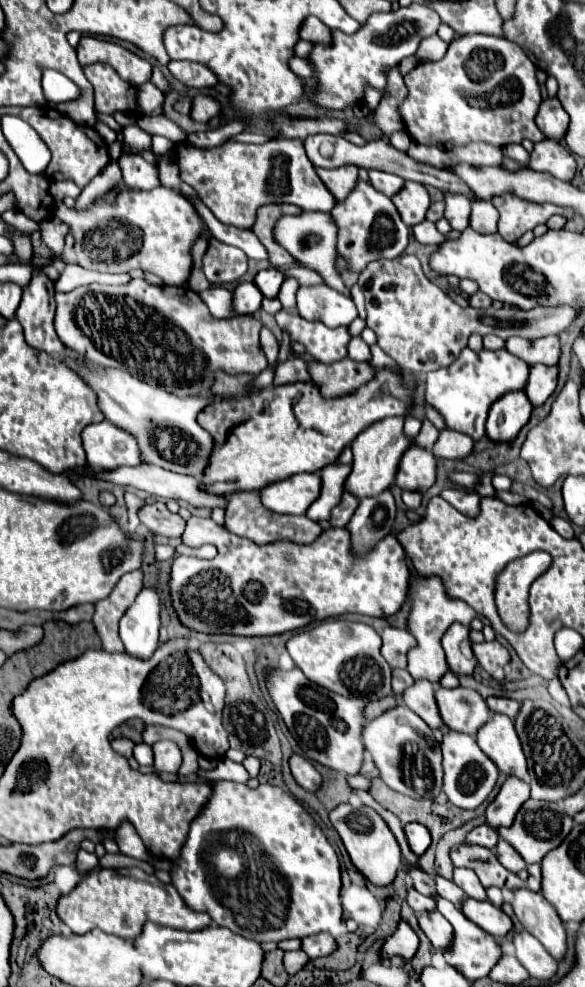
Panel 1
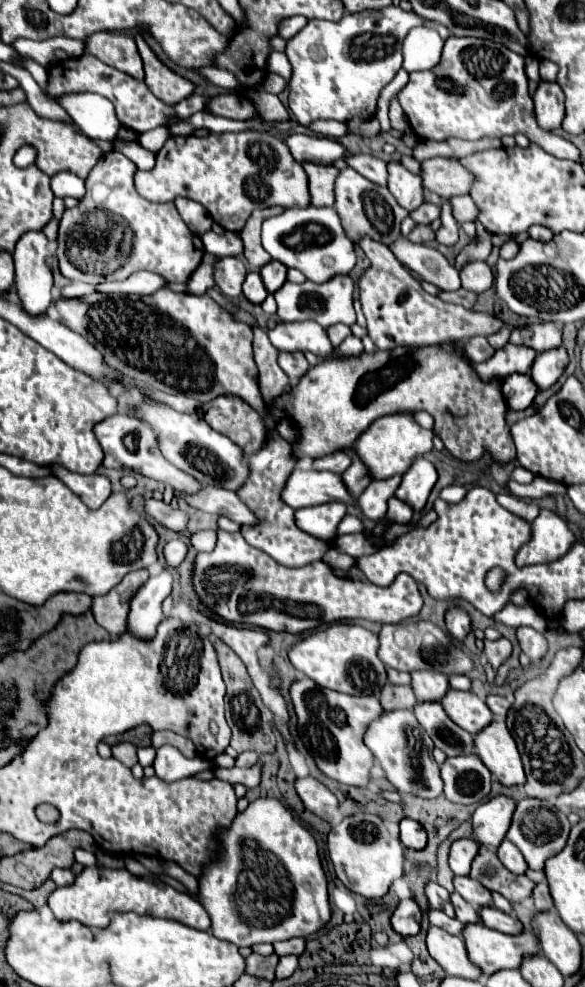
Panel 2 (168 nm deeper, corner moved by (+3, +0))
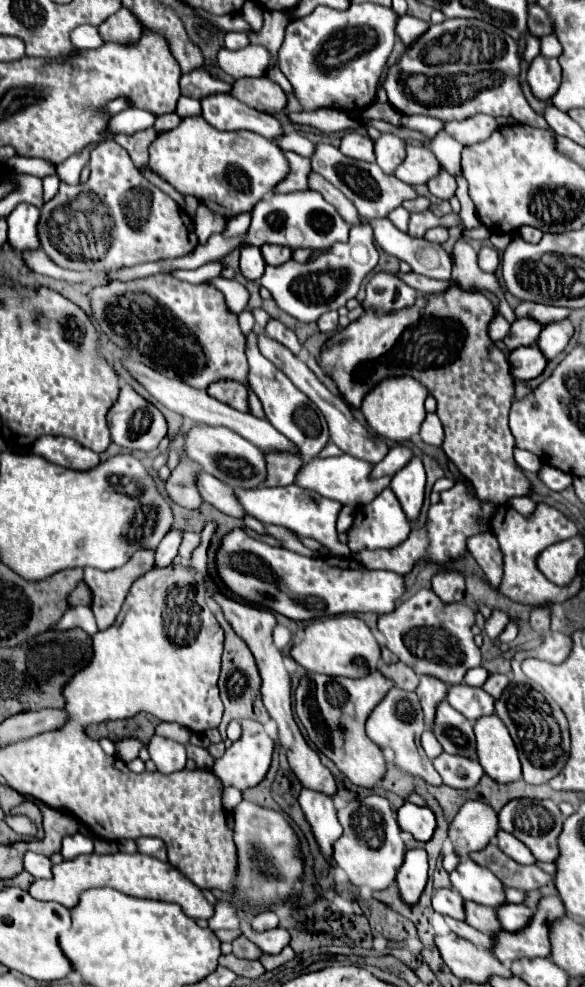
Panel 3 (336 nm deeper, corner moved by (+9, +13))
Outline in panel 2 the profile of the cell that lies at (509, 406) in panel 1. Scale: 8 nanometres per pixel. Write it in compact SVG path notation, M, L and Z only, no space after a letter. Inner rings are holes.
M510 375L502 381L502 393L510 411L524 411L532 405L534 395L538 393L530 375Z

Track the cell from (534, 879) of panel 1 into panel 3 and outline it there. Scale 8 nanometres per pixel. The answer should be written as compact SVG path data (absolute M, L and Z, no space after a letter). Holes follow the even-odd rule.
M544 896L530 924L520 932L502 930L494 942L494 956L508 964L516 958L546 958L550 956L550 928L554 920L566 916L564 904L556 896Z

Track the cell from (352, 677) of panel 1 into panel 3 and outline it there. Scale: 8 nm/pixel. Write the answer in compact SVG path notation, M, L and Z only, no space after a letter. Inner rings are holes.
M336 616L314 620L306 626L304 638L294 644L292 658L310 672L326 674L326 676L346 676L346 678L364 678L372 670L376 670L380 658L380 646L372 636L370 628L364 620L356 616Z

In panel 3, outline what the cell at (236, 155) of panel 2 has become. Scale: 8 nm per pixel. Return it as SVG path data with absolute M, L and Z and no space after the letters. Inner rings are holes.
M186 116L178 128L160 132L150 144L150 166L178 192L198 198L224 218L250 212L288 174L284 152L272 140L248 130L220 132L202 116Z

